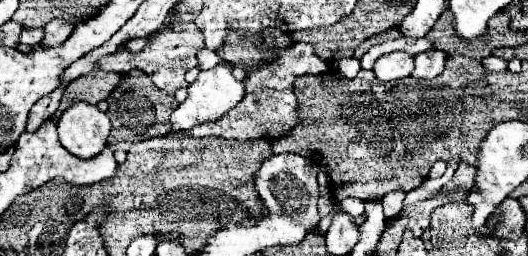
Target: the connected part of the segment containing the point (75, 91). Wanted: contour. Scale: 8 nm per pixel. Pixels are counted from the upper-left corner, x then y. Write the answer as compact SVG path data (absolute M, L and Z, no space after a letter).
M94 69L92 73L84 75L84 77L78 77L74 79L66 91L64 91L64 97L60 101L60 107L58 111L54 113L52 121L58 121L60 115L66 111L66 107L70 107L72 103L80 103L80 101L86 101L90 105L96 105L98 101L106 99L112 89L116 87L116 83L120 81L120 75L118 73L106 73L102 69Z

